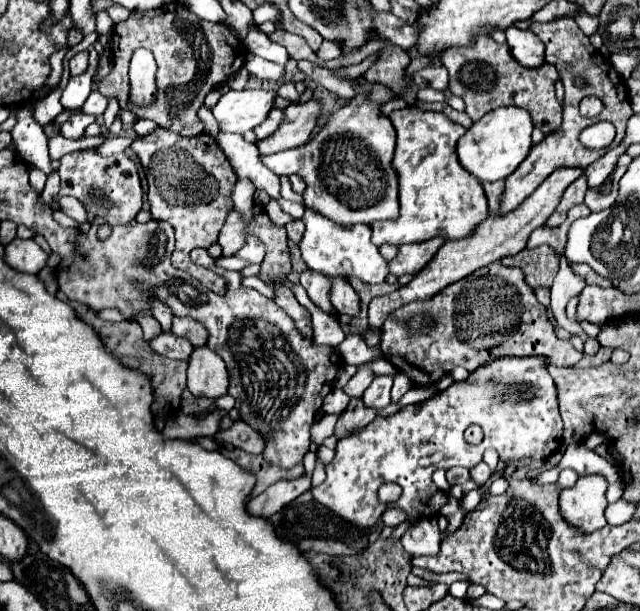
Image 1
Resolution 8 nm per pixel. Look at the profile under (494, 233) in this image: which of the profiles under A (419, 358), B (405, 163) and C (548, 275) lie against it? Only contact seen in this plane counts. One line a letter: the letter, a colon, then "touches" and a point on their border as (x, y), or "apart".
A: touches (439, 291)
B: touches (471, 233)
C: touches (512, 254)

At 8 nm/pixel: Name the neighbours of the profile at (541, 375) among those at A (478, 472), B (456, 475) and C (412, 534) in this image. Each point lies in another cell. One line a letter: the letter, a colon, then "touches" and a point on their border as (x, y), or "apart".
A: touches (475, 465)
B: touches (458, 466)
C: touches (417, 522)

